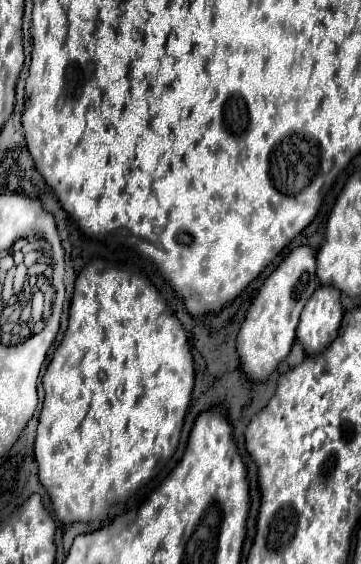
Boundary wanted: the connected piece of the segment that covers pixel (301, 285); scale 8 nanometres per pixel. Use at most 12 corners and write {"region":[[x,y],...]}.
{"region":[[316,250],[266,278],[236,338],[264,382],[288,356],[316,288]]}

